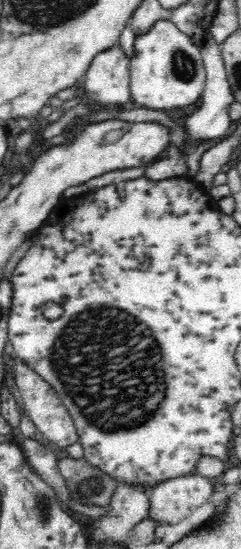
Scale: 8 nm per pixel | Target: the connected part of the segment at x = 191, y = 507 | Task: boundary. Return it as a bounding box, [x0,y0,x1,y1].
[146,474,215,525]

